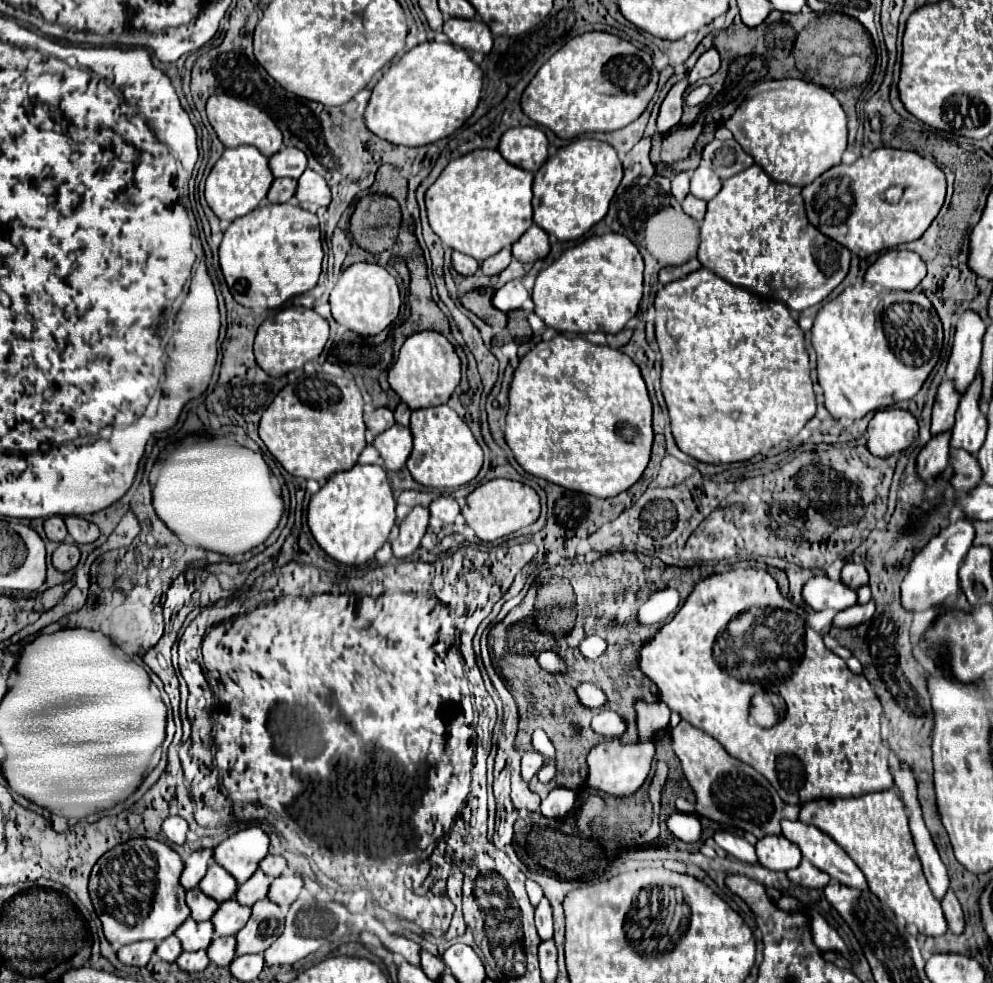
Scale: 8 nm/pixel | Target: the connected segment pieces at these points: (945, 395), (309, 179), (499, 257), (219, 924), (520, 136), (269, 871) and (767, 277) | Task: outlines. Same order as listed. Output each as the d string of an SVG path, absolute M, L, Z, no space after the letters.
M949 380L941 382L939 392L937 392L937 400L935 400L935 406L933 406L931 436L939 436L941 432L949 432L953 428L953 420L955 420L959 400L961 398L955 392L953 384L949 384Z
M305 170L301 174L301 178L298 179L295 196L282 204L301 206L301 208L305 208L317 216L317 209L322 206L329 206L329 202L331 202L331 190L329 190L327 182L317 172Z
M503 248L503 250L497 252L495 256L483 260L483 262L481 262L481 270L483 270L483 274L487 274L487 276L497 276L497 274L501 274L501 272L511 264L511 260L513 260L511 248Z
M235 898L219 904L219 910L213 914L213 926L215 926L215 936L229 936L237 934L243 926L245 920L249 920L251 908L245 908L237 904Z
M527 126L527 128L507 130L501 136L497 150L507 162L535 174L549 156L547 148L549 148L549 140L545 132L537 126Z
M269 854L265 856L265 860L261 860L259 868L269 876L269 878L277 878L283 874L283 870L287 868L287 860L283 856L275 856L275 854Z
M753 164L737 176L723 180L721 192L709 200L707 214L701 222L701 244L697 258L705 268L723 280L749 288L749 292L757 292L759 296L771 296L771 300L783 302L789 310L801 312L825 300L843 282L849 272L851 252L809 224L799 186L775 182L761 166Z

